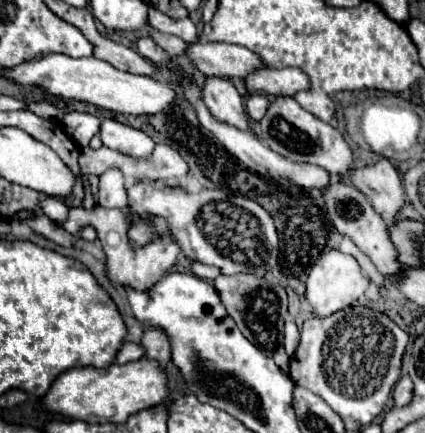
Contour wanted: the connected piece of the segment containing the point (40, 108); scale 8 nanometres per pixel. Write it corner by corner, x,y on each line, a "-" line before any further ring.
28,103
28,111
40,115
44,119
58,119
58,121
62,121
62,117
64,117
64,113
58,107
50,105
50,103

